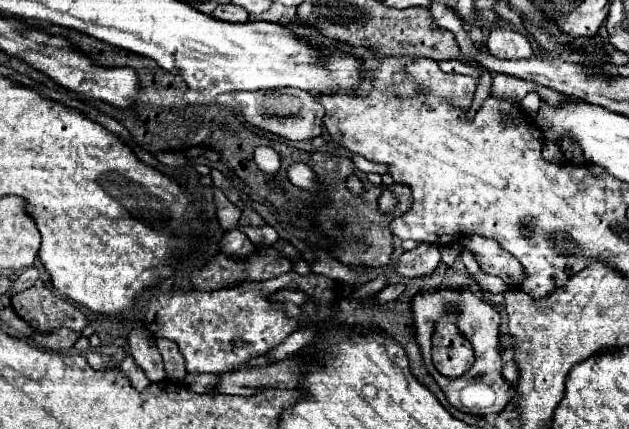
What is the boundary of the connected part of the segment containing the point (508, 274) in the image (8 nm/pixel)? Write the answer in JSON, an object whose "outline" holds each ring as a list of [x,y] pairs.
{"outline":[[[467,235],[463,237],[461,245],[473,251],[483,273],[497,275],[505,279],[511,287],[517,287],[521,279],[525,279],[525,269],[521,269],[521,263],[513,255],[503,251],[493,239],[485,239],[481,235]]]}

